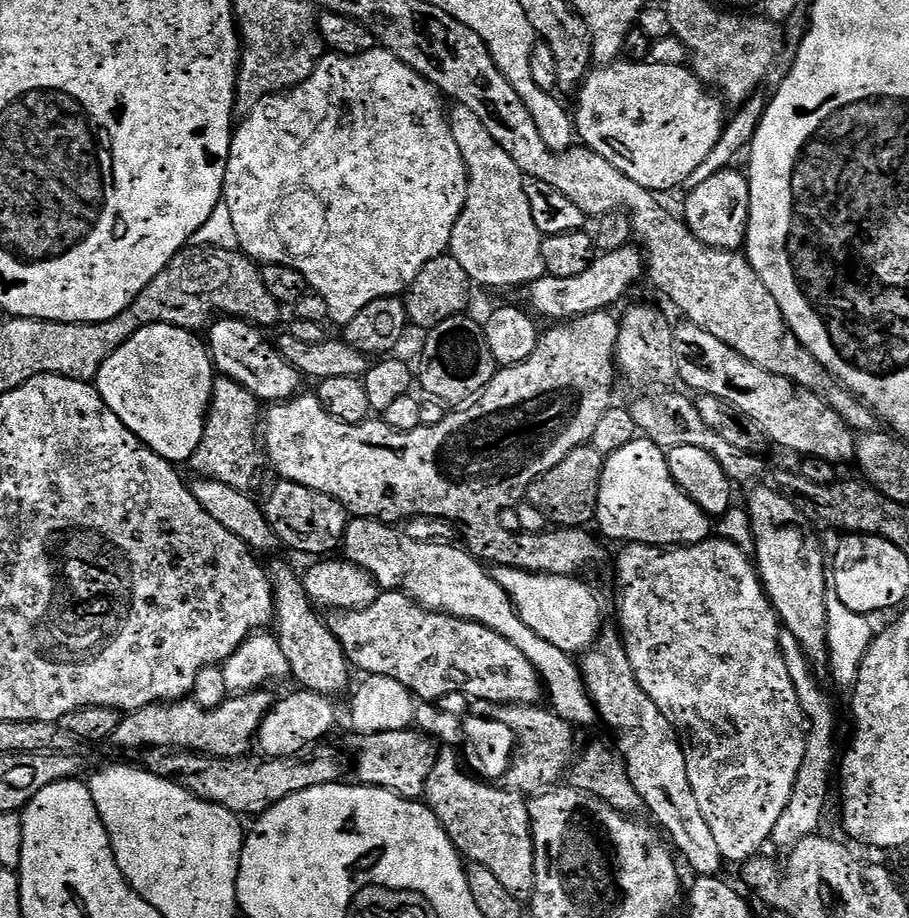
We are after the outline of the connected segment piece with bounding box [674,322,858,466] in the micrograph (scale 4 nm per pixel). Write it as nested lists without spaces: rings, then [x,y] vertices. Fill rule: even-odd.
[[[687,322],[677,323],[674,335],[678,380],[679,383],[685,384],[685,386],[683,385],[685,389],[693,388],[693,390],[688,390],[696,394],[722,398],[732,407],[737,408],[742,415],[750,417],[764,431],[765,437],[771,443],[773,440],[780,448],[801,452],[799,454],[801,457],[822,458],[837,466],[843,466],[847,460],[849,463],[855,457],[857,433],[853,432],[850,426],[846,426],[846,422],[842,422],[842,418],[838,418],[838,414],[834,410],[830,410],[830,406],[826,406],[826,402],[822,402],[822,398],[818,398],[818,394],[805,388],[797,388],[786,378],[762,370],[762,366],[754,366],[754,362],[742,358],[742,354],[730,350],[730,346],[726,342],[714,338],[714,334],[706,334],[706,330],[702,330],[698,326]]]

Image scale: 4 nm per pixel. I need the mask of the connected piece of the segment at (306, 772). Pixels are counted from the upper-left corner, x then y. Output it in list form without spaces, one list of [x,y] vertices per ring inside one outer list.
[[[328,742],[314,744],[307,752],[283,756],[277,760],[223,760],[217,756],[201,756],[199,752],[181,752],[174,748],[154,748],[147,756],[146,767],[154,775],[175,780],[198,798],[214,802],[241,818],[258,818],[263,812],[268,812],[275,804],[282,802],[282,798],[290,798],[290,794],[298,794],[314,786],[337,783],[344,772],[339,754]]]

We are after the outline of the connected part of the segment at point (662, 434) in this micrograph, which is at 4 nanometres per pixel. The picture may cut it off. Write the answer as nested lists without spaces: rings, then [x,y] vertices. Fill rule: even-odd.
[[[683,391],[680,392],[668,392],[665,396],[660,396],[657,398],[656,404],[633,403],[631,405],[632,417],[637,429],[665,450],[674,446],[694,446],[698,450],[706,450],[706,454],[714,457],[720,469],[731,478],[733,485],[755,485],[757,483],[755,480],[764,472],[764,464],[760,461],[761,457],[746,450],[738,450],[738,446],[726,442],[726,438],[722,438],[722,434],[714,434],[714,430],[710,430],[710,426],[706,426],[706,422],[702,422],[702,414],[698,414],[695,399]]]

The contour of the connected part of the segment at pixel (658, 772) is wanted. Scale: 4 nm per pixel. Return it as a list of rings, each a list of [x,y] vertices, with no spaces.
[[[616,634],[601,635],[579,657],[578,667],[599,723],[604,723],[616,735],[614,747],[626,762],[634,790],[642,794],[647,815],[657,820],[655,823],[666,833],[679,859],[683,863],[685,860],[696,876],[720,876],[720,867],[725,867],[726,861],[722,850],[718,850],[718,842],[714,842],[710,826],[706,826],[706,818],[702,818],[702,810],[698,810],[698,798],[694,798],[690,786],[685,745],[662,710],[658,710],[658,706],[650,702],[646,690],[638,686],[638,678],[634,678],[634,670],[626,658],[623,640]]]

